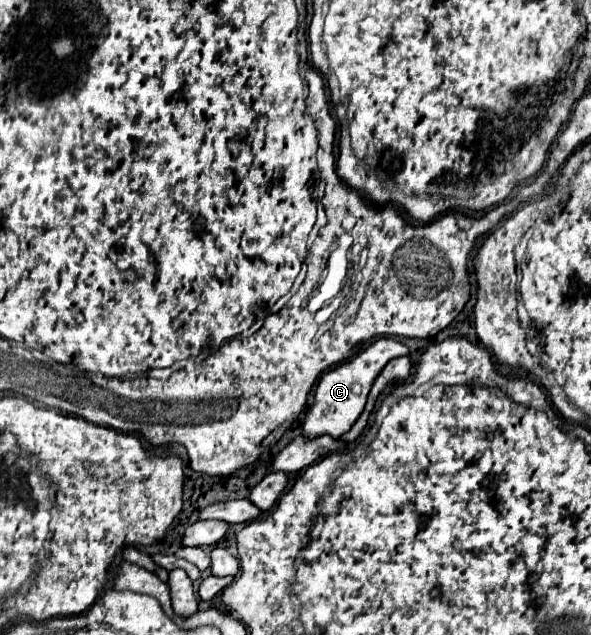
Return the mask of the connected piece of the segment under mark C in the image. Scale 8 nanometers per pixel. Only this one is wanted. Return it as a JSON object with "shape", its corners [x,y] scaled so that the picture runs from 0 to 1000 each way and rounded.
{"shape":[[[645,531],[635,540],[628,540],[611,559],[597,562],[594,569],[584,569],[580,575],[570,575],[567,581],[557,581],[540,597],[540,606],[533,609],[530,635],[513,663],[513,688],[530,691],[540,685],[563,685],[563,691],[570,691],[574,685],[587,682],[594,669],[604,663],[604,657],[611,654],[635,594],[662,565],[679,559],[692,559],[692,550],[682,540],[662,531]]]}

